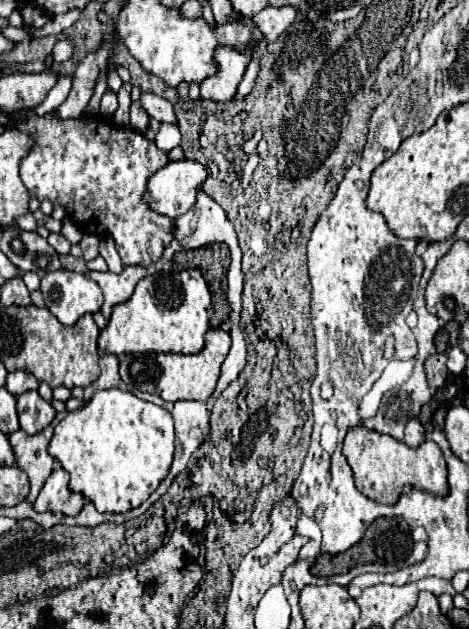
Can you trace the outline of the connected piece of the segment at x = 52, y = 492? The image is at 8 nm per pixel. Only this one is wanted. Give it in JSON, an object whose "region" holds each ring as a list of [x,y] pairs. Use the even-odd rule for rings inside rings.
{"region":[[[54,469],[52,475],[48,477],[46,485],[42,487],[38,499],[34,501],[34,511],[44,513],[44,511],[52,511],[52,513],[62,513],[62,515],[76,515],[82,505],[84,505],[84,497],[76,495],[68,489],[68,473],[64,469]]]}

